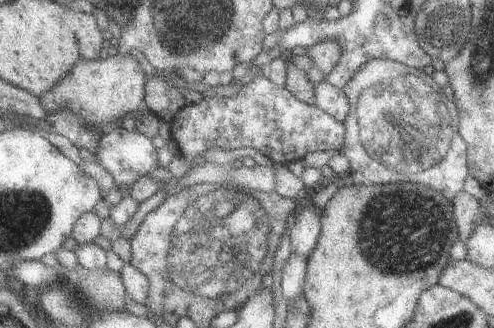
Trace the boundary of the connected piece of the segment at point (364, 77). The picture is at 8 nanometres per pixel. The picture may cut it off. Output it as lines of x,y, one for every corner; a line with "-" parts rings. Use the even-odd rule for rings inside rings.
374,58
364,62
354,72
354,75
348,82
342,86
342,91
345,91
348,101
356,101
358,97
358,91
376,83
376,81
382,81
382,79
392,79
394,75
404,75
404,73
410,73
410,75
416,75
418,79
422,79
426,85
434,87
436,91
440,90
432,80
431,76
428,76
417,70
416,68
409,68
400,62
395,62
389,59

